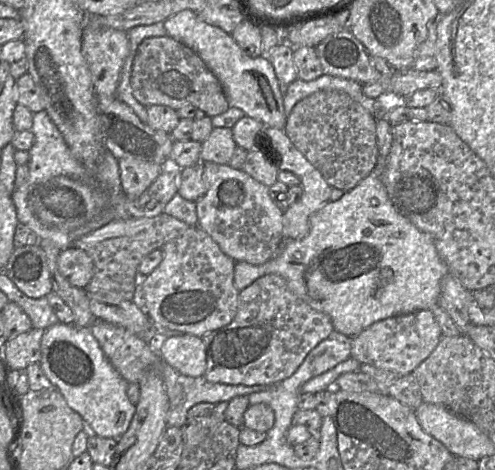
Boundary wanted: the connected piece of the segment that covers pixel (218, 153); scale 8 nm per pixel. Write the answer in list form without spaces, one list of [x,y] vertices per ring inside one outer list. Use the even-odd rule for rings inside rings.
[[[214,127],[201,144],[201,162],[217,164],[228,164],[237,146],[232,130],[224,127]]]

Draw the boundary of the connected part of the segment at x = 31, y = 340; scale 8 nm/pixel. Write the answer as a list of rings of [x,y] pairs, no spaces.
[[[32,328],[3,345],[1,355],[10,370],[25,370],[31,363],[41,359],[41,339],[45,329]]]

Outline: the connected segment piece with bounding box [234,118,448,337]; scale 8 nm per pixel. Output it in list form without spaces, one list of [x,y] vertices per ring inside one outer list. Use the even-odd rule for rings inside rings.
[[[377,118],[376,121],[376,136],[378,146],[378,158],[376,166],[373,171],[362,181],[358,183],[353,189],[344,193],[344,195],[337,201],[328,202],[318,211],[313,213],[310,217],[310,229],[308,234],[302,239],[285,239],[278,253],[267,262],[261,265],[253,265],[244,261],[235,262],[234,266],[234,285],[240,292],[252,282],[261,276],[267,274],[277,274],[285,279],[290,290],[307,302],[314,309],[327,314],[335,331],[349,337],[354,337],[365,330],[373,323],[399,315],[409,314],[420,310],[430,310],[435,305],[438,305],[438,298],[440,295],[441,279],[448,273],[448,268],[439,256],[432,238],[414,226],[407,218],[402,216],[393,206],[390,201],[385,186],[382,183],[381,176],[386,167],[387,158],[390,153],[392,145],[392,131],[391,124],[384,120],[385,118]]]

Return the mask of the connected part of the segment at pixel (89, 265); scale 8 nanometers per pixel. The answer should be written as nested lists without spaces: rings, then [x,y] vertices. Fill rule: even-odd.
[[[82,249],[61,250],[57,260],[60,274],[74,287],[84,289],[94,274],[92,258]]]

